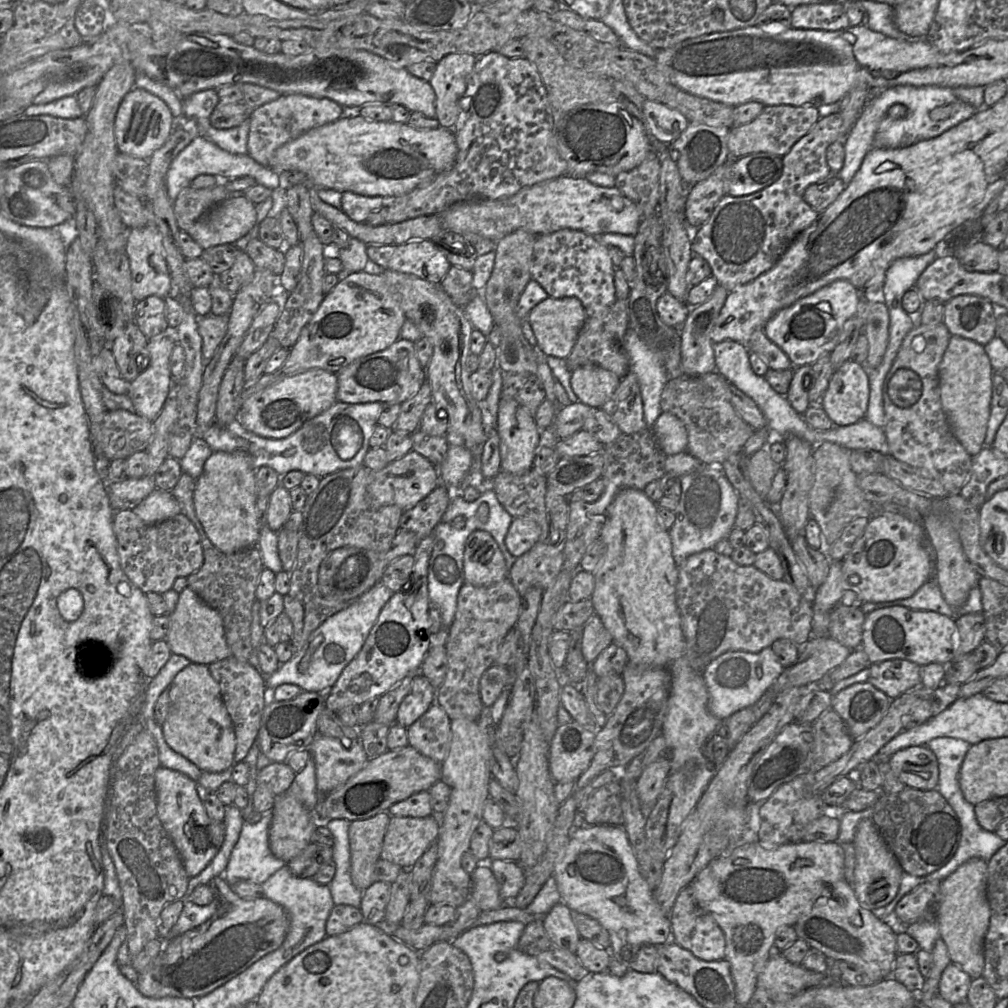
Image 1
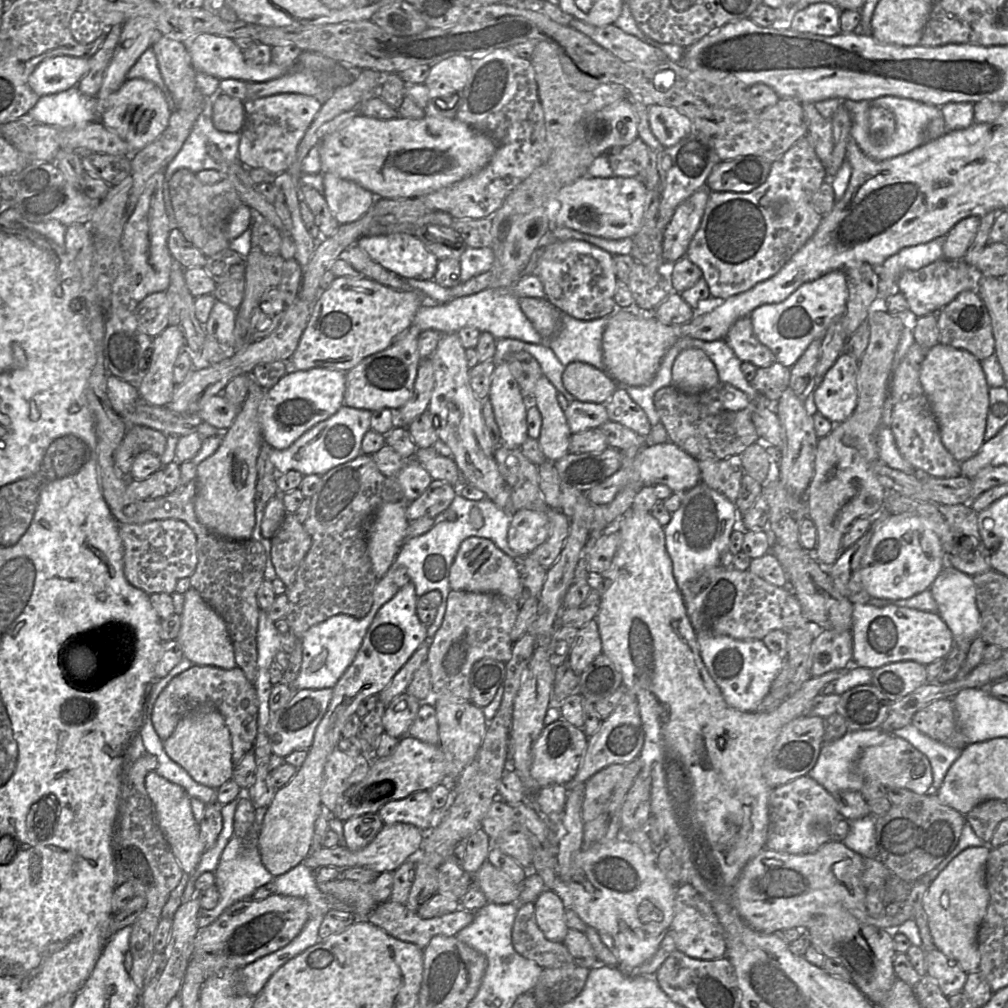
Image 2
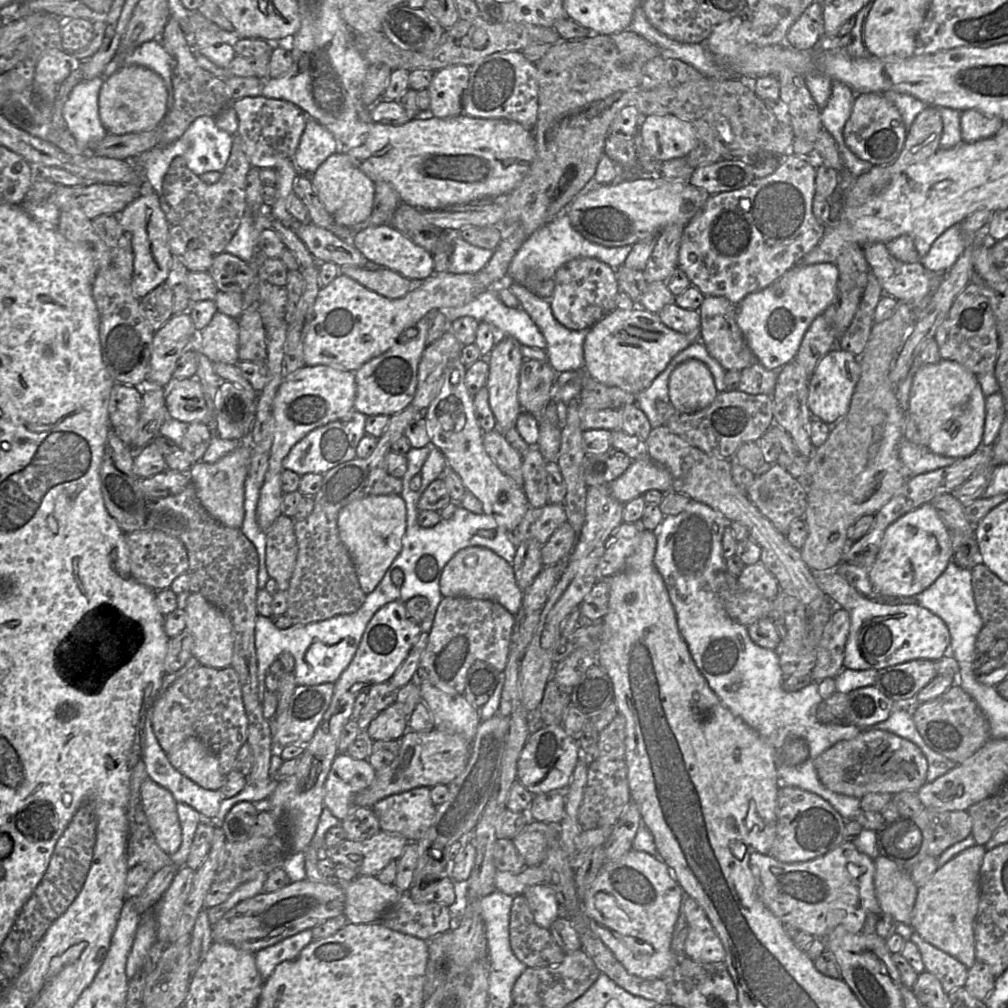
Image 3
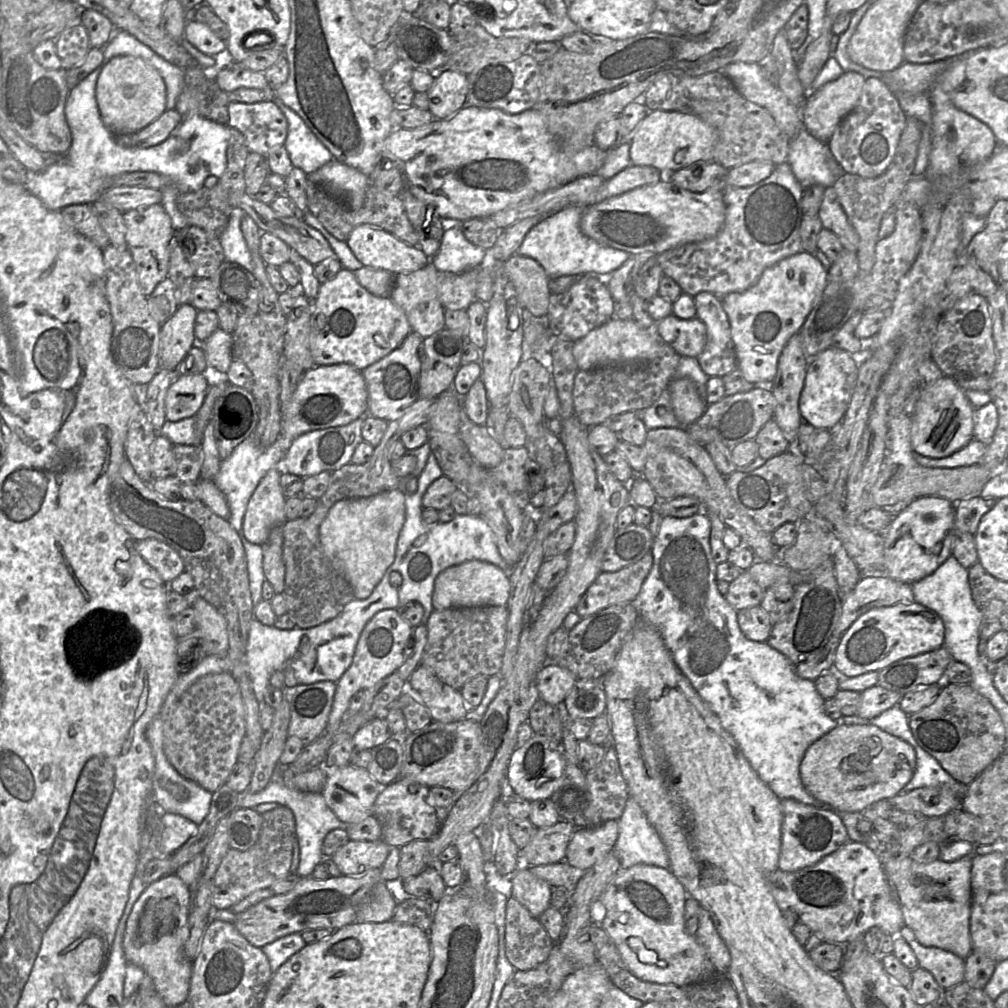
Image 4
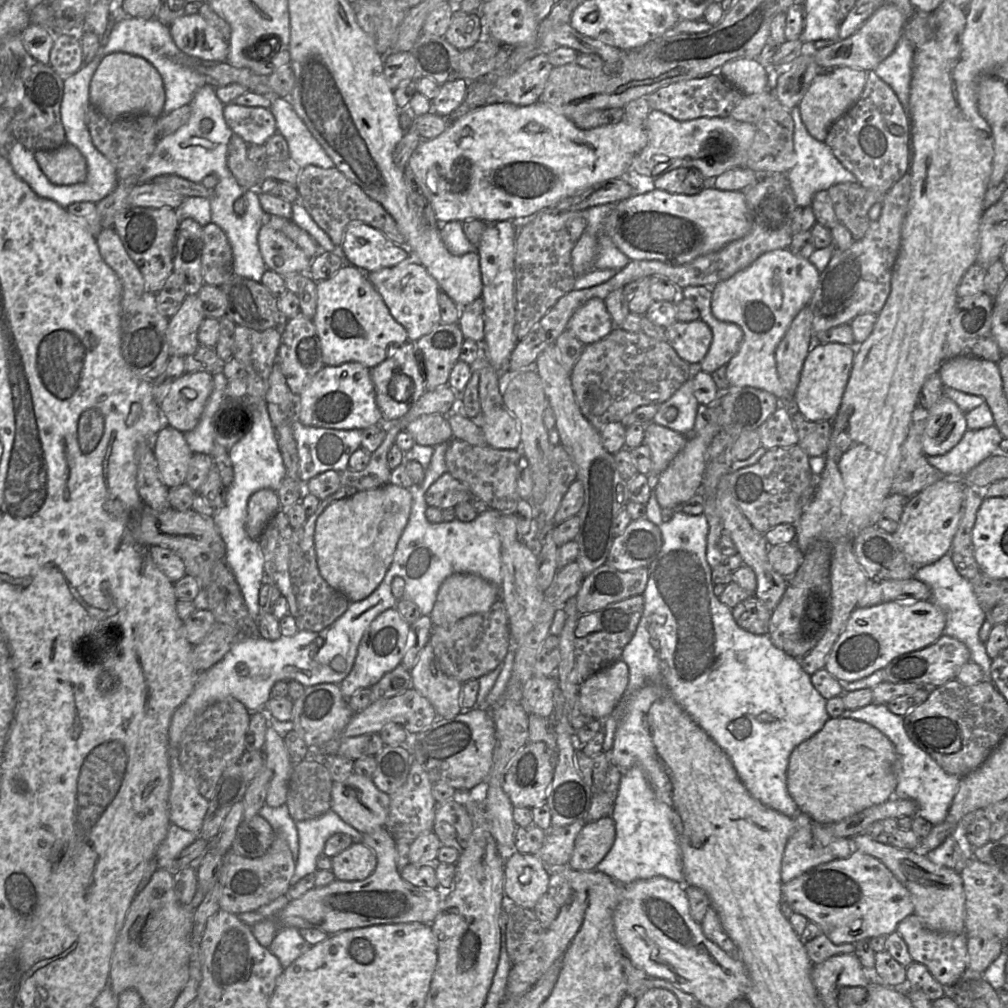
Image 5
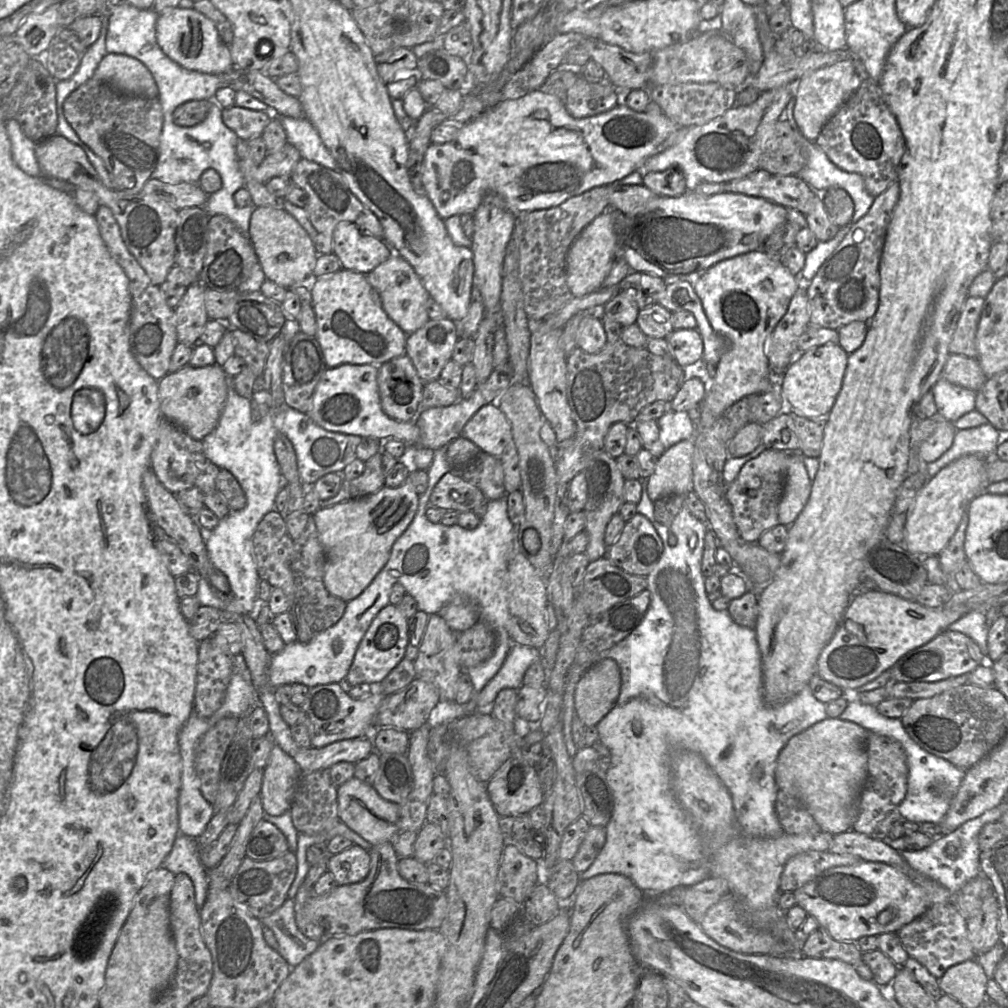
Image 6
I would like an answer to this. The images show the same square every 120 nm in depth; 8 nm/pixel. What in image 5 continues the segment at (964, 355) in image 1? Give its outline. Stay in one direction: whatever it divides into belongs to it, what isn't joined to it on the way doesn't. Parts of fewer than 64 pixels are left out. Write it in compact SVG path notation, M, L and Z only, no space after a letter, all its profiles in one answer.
M942 395L927 411L922 449L926 456L949 452L967 431L965 413L955 402Z

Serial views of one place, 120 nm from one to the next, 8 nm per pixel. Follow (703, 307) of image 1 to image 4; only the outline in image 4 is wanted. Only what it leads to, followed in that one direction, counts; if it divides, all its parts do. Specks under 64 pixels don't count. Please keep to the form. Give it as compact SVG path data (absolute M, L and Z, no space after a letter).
M672 380L668 389L674 414L682 426L692 424L705 413L708 403L701 399L692 380Z

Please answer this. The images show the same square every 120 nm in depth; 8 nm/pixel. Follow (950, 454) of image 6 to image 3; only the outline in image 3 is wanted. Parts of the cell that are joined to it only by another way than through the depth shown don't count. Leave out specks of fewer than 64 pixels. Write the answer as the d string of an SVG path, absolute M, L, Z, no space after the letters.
M902 440L899 457L905 469L910 472L910 476L931 472L957 461L952 457L934 454L927 447L918 446L908 440Z

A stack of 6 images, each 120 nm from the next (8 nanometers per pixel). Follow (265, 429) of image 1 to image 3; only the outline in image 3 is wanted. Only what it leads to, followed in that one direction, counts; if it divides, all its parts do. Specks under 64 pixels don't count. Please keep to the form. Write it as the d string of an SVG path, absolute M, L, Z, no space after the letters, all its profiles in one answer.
M328 365L306 366L285 374L272 404L274 432L268 459L268 469L260 488L256 508L259 528L267 532L282 514L283 492L281 490L282 461L291 448L310 431L334 422L354 410L356 397L355 372Z

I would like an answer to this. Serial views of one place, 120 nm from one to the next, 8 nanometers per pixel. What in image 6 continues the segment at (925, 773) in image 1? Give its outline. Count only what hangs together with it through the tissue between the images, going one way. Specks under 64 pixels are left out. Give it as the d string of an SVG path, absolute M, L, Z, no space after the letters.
M826 718L793 736L777 758L775 781L782 792L794 797L812 815L821 831L833 835L851 830L857 816L860 792L868 775L866 743L870 732L839 718Z

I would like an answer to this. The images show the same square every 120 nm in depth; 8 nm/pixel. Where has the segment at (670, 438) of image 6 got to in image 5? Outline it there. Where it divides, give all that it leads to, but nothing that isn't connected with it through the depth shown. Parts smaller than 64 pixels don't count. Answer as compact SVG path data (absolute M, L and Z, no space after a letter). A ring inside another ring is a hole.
M691 376L667 401L658 405L658 410L664 410L659 425L687 436L693 433L700 405L693 394L693 385ZM670 407L677 409L677 417L672 422L665 419L666 410Z

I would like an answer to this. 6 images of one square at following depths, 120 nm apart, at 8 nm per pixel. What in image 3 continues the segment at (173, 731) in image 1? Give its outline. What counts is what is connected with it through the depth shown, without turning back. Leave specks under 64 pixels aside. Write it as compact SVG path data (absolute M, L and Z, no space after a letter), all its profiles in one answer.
M188 737L175 752L171 752L167 756L176 770L205 789L219 790L226 780L216 754L196 737Z

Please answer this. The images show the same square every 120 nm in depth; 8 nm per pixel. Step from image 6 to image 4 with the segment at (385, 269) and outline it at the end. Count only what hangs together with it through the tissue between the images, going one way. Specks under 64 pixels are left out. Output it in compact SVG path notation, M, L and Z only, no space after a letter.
M433 264L416 271L395 275L395 286L390 298L405 312L411 331L427 338L445 328L444 307L439 301L437 283L439 271Z

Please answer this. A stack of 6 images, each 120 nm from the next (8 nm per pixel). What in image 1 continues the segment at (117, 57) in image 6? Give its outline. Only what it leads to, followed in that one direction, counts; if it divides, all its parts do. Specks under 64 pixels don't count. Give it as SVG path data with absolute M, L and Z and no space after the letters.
M134 87L122 99L115 116L117 148L121 153L148 160L164 145L177 122L162 99L144 89Z

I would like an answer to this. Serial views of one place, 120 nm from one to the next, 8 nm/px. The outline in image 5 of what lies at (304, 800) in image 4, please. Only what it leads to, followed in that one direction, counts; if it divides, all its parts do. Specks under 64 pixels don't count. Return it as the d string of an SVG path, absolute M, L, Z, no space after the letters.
M332 809L314 819L295 821L298 831L299 855L292 883L316 873L317 858L323 853L326 841L336 833L344 833L354 842L362 842L363 834L345 823Z

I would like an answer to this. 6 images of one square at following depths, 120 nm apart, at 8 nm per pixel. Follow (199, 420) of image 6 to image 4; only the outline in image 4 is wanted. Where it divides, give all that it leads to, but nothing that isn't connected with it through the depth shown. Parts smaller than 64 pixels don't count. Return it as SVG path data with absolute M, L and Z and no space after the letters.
M206 374L177 376L165 398L166 420L177 422L196 415L210 387Z

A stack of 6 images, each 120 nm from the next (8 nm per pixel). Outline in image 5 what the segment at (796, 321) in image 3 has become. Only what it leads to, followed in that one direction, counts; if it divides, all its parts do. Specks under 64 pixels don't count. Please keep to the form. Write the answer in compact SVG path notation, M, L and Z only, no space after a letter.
M778 249L764 253L744 270L711 287L713 316L722 322L736 324L743 332L743 340L738 352L726 365L728 390L747 386L754 387L774 394L781 403L789 403L778 375L775 353L793 319L802 308L808 306L819 277L820 272L808 259L794 255L789 249Z

